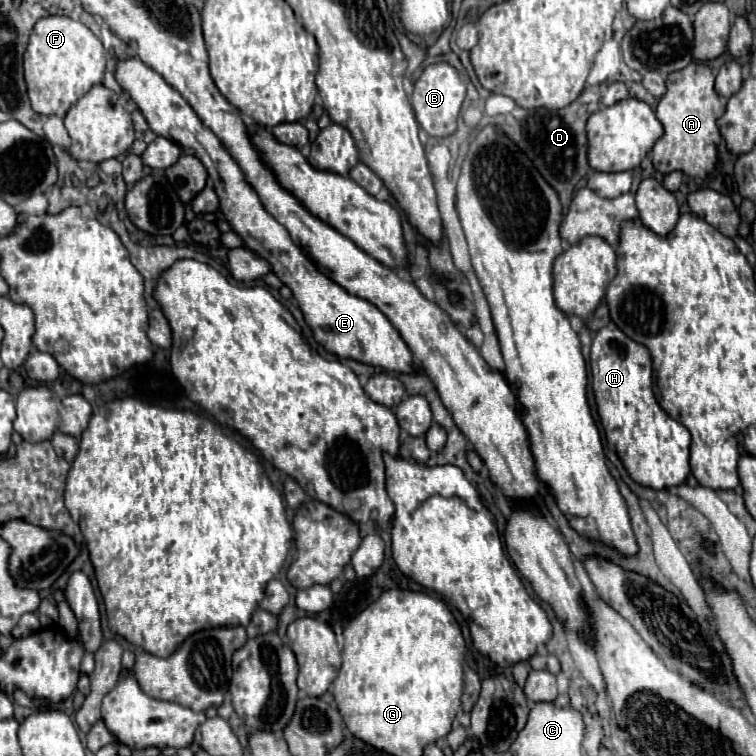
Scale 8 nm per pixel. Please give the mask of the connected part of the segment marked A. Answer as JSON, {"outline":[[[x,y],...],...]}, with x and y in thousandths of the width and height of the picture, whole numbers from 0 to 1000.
{"outline":[[[913,82],[905,93],[894,93],[881,103],[881,124],[868,140],[868,156],[878,167],[878,180],[862,196],[865,222],[876,230],[902,225],[907,233],[931,235],[944,225],[950,212],[950,190],[955,188],[947,156],[958,148],[960,132],[944,119],[944,98],[931,82]]]}

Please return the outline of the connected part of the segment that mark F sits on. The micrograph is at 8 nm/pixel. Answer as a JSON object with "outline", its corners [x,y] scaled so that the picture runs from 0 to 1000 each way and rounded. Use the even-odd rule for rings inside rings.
{"outline":[[[63,21],[48,29],[32,71],[32,103],[42,146],[85,156],[90,143],[124,111],[135,108],[140,90],[135,56],[108,32],[87,21]]]}

